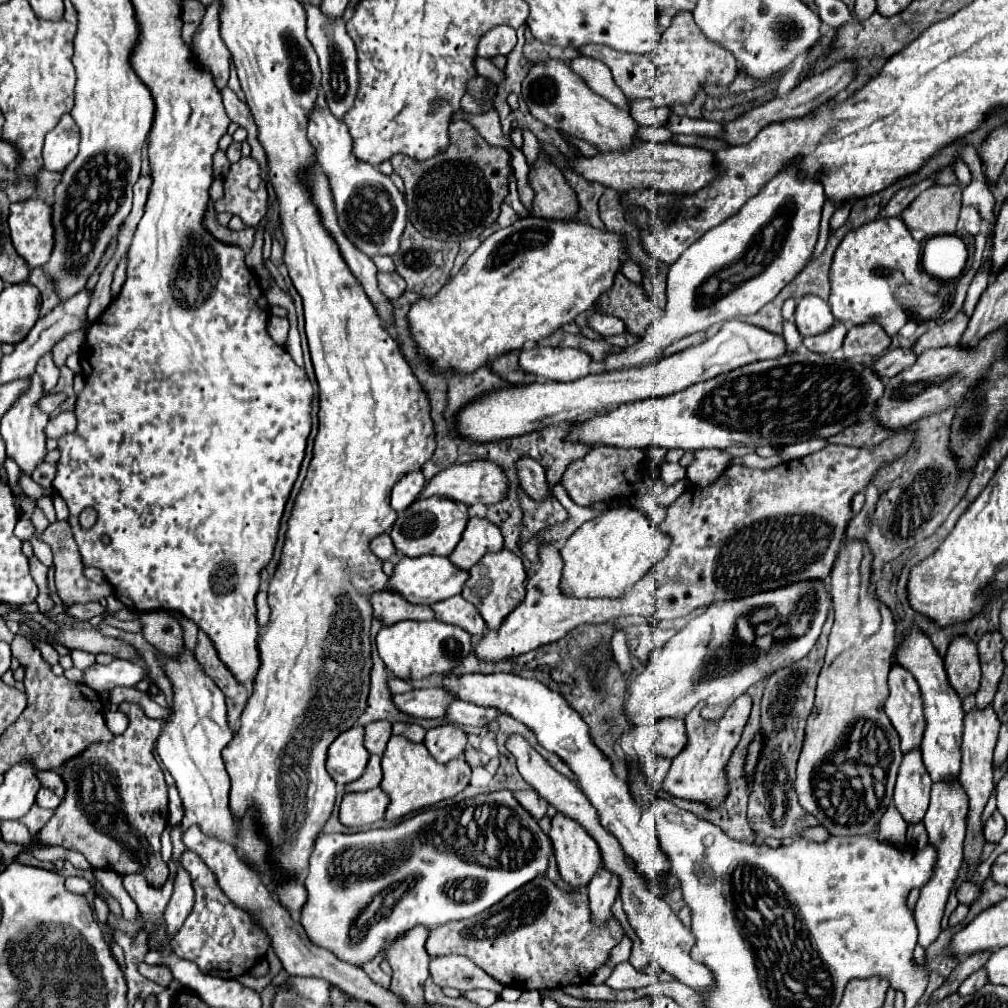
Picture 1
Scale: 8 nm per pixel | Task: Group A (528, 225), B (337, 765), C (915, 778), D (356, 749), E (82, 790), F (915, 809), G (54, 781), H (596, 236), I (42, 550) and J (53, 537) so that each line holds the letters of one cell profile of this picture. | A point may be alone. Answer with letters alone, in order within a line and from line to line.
A H
B D
C F
E
G
I
J

